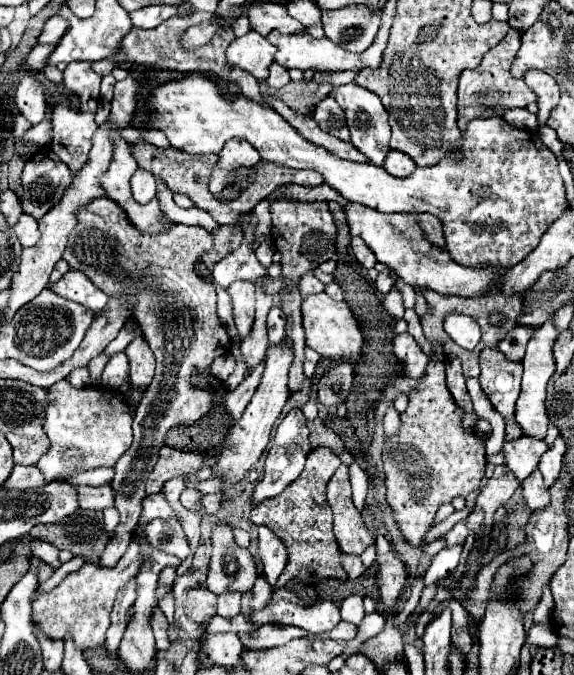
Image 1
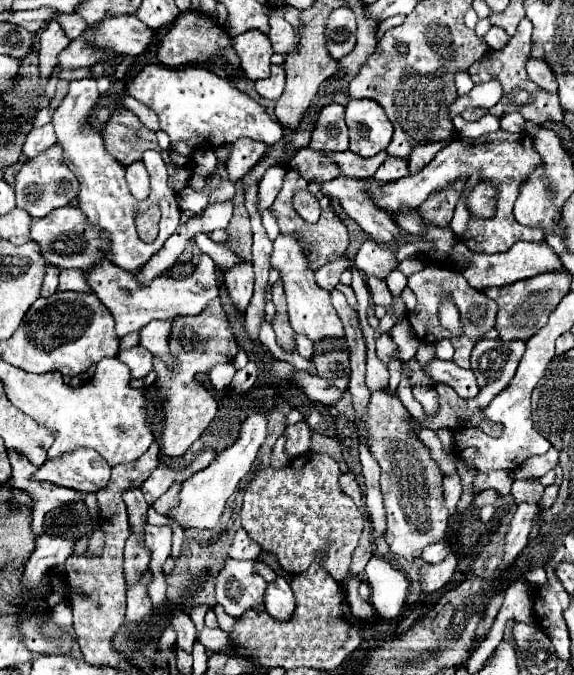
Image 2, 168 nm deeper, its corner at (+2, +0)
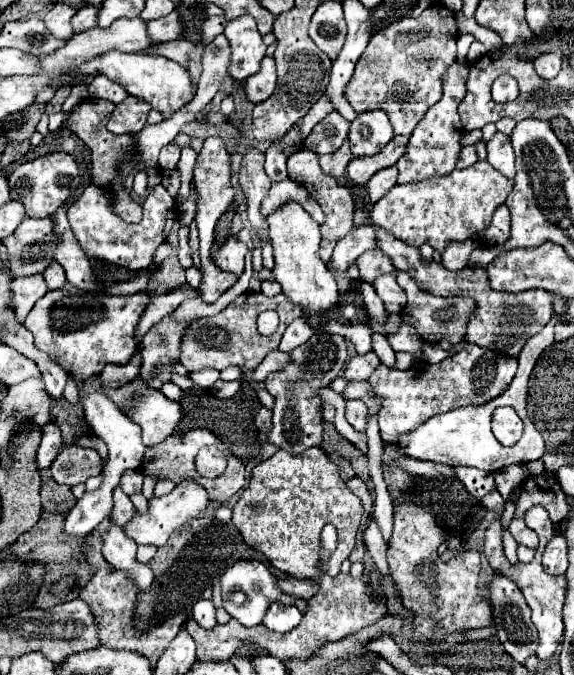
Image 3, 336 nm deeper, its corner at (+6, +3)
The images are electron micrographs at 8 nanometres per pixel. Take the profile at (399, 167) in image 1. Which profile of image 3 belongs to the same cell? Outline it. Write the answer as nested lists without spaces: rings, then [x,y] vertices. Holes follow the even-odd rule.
[[[392,166],[388,170],[376,172],[370,178],[370,182],[366,184],[366,190],[368,190],[368,196],[370,196],[372,204],[376,204],[396,184],[396,176],[398,176],[398,170],[396,170],[396,166]]]

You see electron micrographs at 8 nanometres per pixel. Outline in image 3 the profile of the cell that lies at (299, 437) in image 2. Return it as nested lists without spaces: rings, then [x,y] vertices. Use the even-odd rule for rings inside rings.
[[[316,332],[304,346],[290,352],[290,362],[266,376],[266,390],[272,394],[274,408],[272,420],[274,428],[270,432],[270,442],[288,452],[304,452],[306,448],[320,446],[323,437],[323,406],[318,390],[326,388],[334,378],[338,378],[346,366],[348,350],[342,336]]]

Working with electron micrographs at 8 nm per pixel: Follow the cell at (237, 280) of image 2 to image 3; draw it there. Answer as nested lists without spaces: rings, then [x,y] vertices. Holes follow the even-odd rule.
[[[238,234],[228,236],[226,242],[212,252],[212,262],[220,268],[220,270],[228,270],[234,274],[242,274],[244,272],[244,256],[246,256],[248,248],[246,244],[238,238]]]

